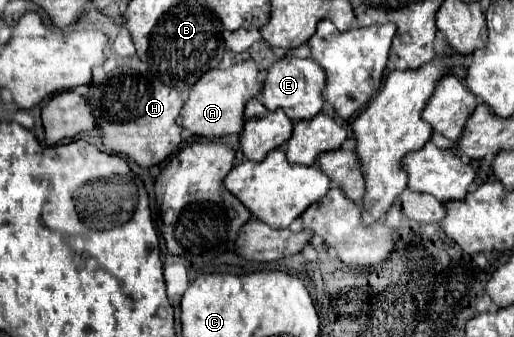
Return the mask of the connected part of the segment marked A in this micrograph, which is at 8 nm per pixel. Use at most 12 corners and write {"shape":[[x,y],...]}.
{"shape":[[254,61],[192,85],[178,125],[206,139],[240,133],[260,91]]}

